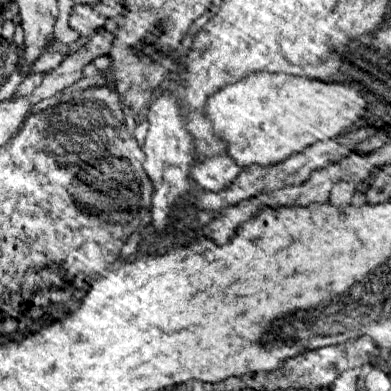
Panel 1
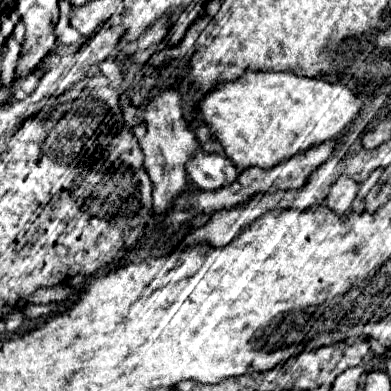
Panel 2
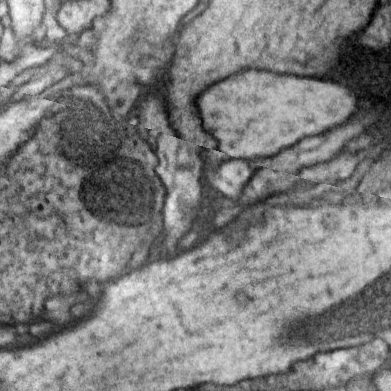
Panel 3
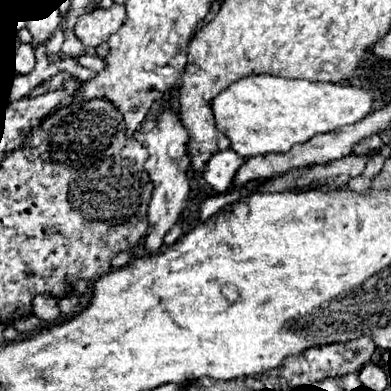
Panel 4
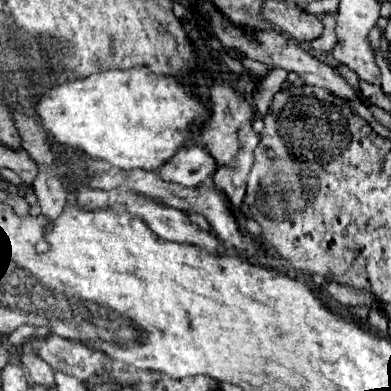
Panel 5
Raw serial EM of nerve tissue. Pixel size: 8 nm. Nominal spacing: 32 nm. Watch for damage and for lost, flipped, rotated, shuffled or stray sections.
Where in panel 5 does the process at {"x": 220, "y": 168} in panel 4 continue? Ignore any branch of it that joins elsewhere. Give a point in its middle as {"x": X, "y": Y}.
{"x": 189, "y": 168}

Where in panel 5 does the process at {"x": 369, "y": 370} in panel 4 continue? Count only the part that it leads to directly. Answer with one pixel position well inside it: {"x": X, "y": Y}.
{"x": 13, "y": 385}

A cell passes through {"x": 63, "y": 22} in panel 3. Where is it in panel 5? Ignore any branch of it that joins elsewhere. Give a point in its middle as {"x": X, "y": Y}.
{"x": 303, "y": 27}

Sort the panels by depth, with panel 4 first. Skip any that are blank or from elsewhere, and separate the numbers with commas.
4, 3, 1, 2, 5

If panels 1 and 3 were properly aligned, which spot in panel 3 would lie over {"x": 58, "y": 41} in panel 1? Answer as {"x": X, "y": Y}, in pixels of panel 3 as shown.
{"x": 46, "y": 38}

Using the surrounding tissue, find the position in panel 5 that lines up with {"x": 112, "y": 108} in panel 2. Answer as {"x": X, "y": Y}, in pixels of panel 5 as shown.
{"x": 281, "y": 107}

